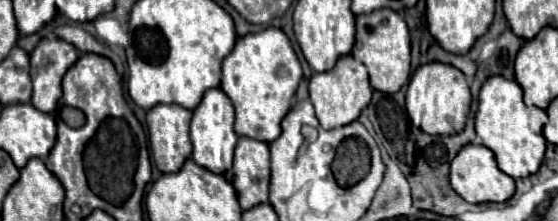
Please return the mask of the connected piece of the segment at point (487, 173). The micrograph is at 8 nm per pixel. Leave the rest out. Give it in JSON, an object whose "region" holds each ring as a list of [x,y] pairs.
{"region":[[[466,145],[450,167],[452,189],[468,203],[506,203],[514,195],[514,179],[506,177],[496,165],[494,153],[482,145]]]}

